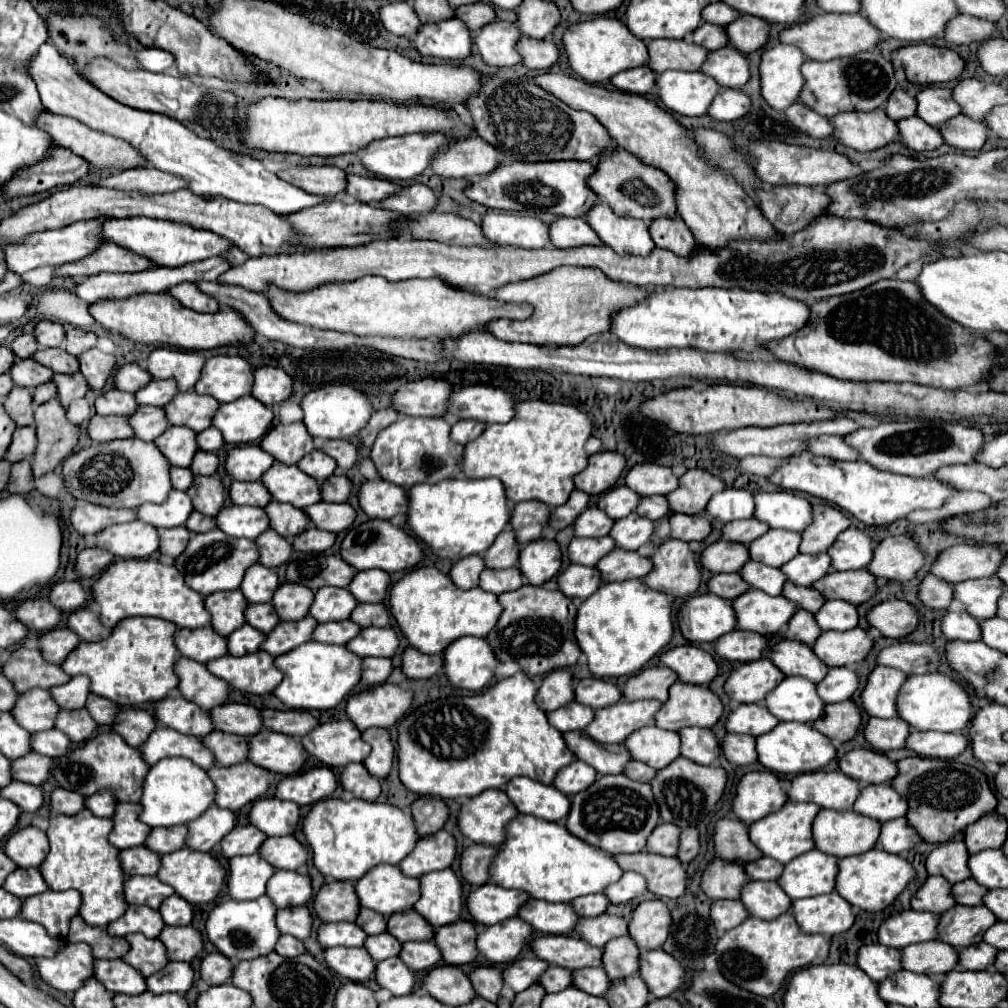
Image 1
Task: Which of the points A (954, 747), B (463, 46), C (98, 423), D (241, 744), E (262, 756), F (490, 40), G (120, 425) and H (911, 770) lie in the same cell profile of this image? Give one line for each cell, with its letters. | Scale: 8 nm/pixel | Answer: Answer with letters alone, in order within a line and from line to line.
A
B
C G
D
E
F
H

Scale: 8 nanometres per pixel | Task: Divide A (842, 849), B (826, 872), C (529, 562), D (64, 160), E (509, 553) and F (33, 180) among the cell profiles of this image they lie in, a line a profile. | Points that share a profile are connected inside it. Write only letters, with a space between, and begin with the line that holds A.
A
B
C
D F
E

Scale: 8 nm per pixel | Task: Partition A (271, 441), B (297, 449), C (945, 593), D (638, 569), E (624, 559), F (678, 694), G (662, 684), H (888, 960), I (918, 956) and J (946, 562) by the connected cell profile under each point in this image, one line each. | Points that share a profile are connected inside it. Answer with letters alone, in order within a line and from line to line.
A B
C
D E
F
G
H
I
J

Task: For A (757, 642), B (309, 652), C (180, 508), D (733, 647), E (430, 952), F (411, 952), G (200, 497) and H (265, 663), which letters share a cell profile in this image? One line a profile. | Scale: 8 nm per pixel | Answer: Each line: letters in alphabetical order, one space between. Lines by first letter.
A D
B
C
E F
G
H

